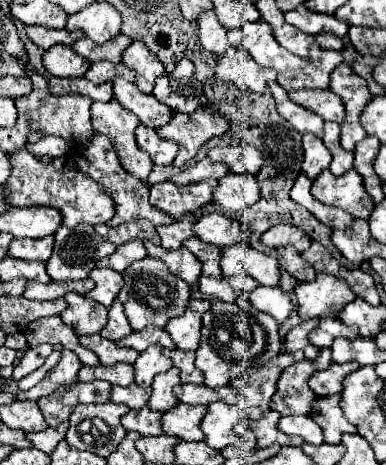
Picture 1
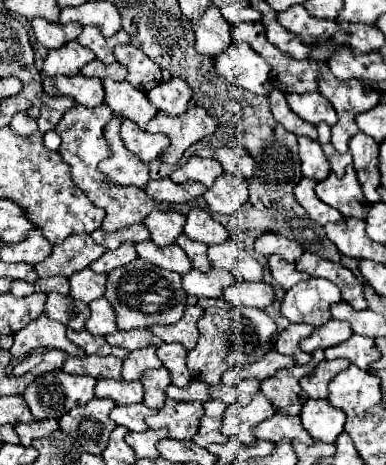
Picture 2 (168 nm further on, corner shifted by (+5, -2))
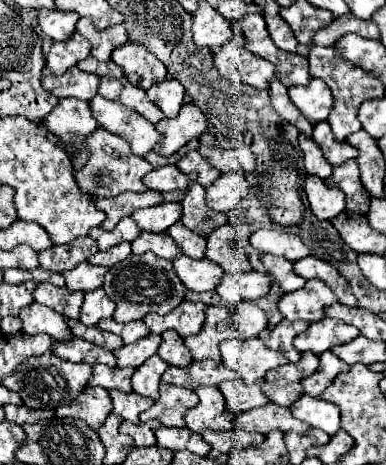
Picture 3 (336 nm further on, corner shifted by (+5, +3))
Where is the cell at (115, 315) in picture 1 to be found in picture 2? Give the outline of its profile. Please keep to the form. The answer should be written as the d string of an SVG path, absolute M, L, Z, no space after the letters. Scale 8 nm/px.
M97 299L89 307L91 307L91 317L87 321L87 331L89 333L105 337L105 335L111 335L111 333L117 331L115 311L113 311L113 307L107 299Z

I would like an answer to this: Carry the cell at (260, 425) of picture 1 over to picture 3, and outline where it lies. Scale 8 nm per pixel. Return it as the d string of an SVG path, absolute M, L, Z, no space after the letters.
M235 378L229 382L219 382L219 390L223 392L223 396L227 400L227 408L235 414L247 412L257 406L265 406L269 402L265 398L265 394L261 392L261 384L247 386L241 378Z

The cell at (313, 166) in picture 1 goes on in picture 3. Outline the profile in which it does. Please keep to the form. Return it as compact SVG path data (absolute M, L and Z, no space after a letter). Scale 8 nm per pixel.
M299 134L299 146L303 150L303 162L305 162L307 174L317 176L321 180L327 180L331 176L333 166L327 162L321 148L311 138L307 138L305 134Z

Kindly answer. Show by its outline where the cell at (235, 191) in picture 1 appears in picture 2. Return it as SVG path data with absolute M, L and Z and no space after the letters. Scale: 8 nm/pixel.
M223 173L205 191L203 199L207 201L211 213L231 215L239 211L239 207L249 199L249 181L239 175Z

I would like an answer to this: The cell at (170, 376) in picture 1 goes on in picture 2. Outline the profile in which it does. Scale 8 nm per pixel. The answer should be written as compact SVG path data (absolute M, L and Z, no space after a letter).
M165 367L161 369L151 369L145 371L141 375L141 383L143 383L143 391L145 391L145 399L143 403L151 409L159 409L165 403L165 387L171 383L171 375Z

